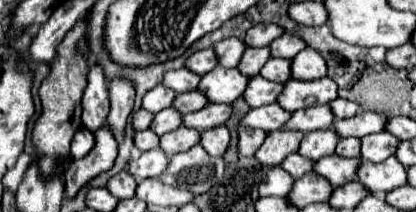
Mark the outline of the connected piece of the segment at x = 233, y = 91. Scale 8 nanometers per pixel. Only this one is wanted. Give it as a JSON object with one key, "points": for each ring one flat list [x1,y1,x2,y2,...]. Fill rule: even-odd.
{"points":[[216,67,210,73,202,75,198,91,204,93,210,103,230,105,244,93,246,85,248,85,248,77,242,77,238,69]]}

